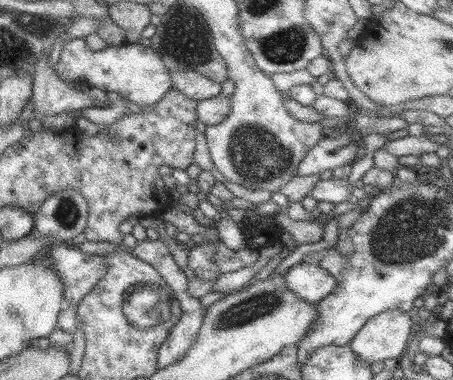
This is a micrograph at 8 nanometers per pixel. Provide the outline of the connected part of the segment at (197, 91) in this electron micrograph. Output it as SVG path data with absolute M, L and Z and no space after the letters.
M170 69L169 82L184 97L192 101L210 99L220 94L220 84L190 69Z

